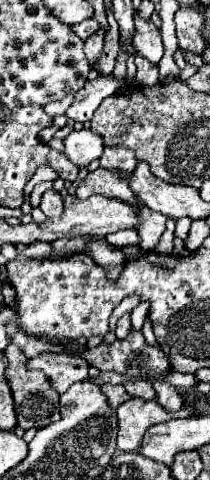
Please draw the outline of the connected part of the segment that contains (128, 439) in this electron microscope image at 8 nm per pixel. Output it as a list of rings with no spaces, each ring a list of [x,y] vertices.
[[[130,398],[128,402],[124,402],[118,408],[118,426],[120,426],[120,430],[118,430],[118,448],[122,452],[138,452],[138,448],[142,446],[142,436],[146,434],[146,430],[150,426],[172,420],[172,418],[190,418],[190,416],[194,416],[194,412],[188,406],[182,406],[178,412],[168,412],[162,406],[158,406],[156,400],[146,402],[142,398]]]

